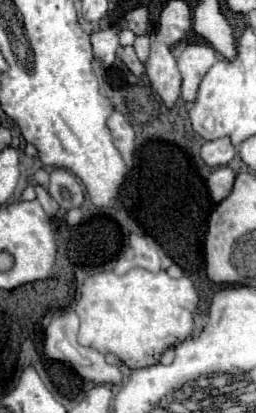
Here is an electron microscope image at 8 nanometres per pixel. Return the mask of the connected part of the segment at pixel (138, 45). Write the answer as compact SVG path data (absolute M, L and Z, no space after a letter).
M137 36L133 48L135 48L135 52L137 52L137 58L139 58L141 62L145 62L147 56L149 56L149 38L147 38L147 36Z

